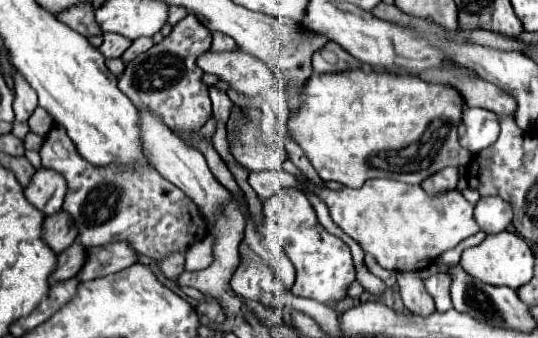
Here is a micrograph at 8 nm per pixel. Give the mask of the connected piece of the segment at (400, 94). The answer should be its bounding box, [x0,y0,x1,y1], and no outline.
[288,68,470,188]

